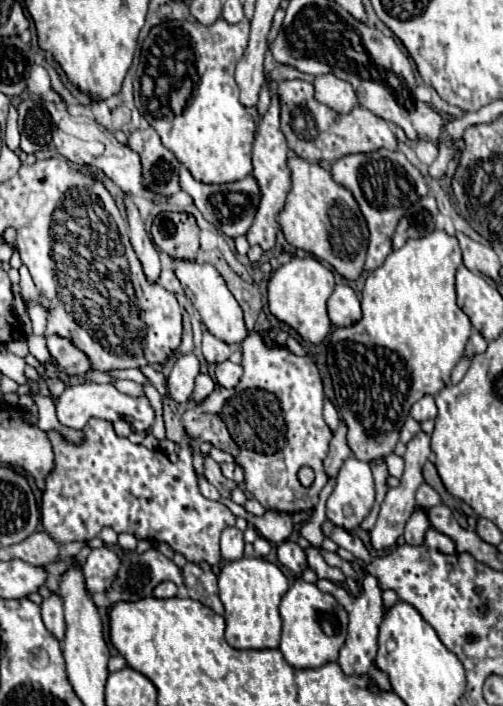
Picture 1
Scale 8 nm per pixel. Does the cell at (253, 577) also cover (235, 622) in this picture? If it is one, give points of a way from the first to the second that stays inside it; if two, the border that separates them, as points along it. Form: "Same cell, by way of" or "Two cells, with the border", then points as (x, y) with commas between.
Same cell, by way of (248, 603)

